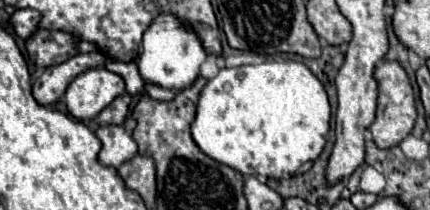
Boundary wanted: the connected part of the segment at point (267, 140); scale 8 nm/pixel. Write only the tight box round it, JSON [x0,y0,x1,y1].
[192,54,332,180]

